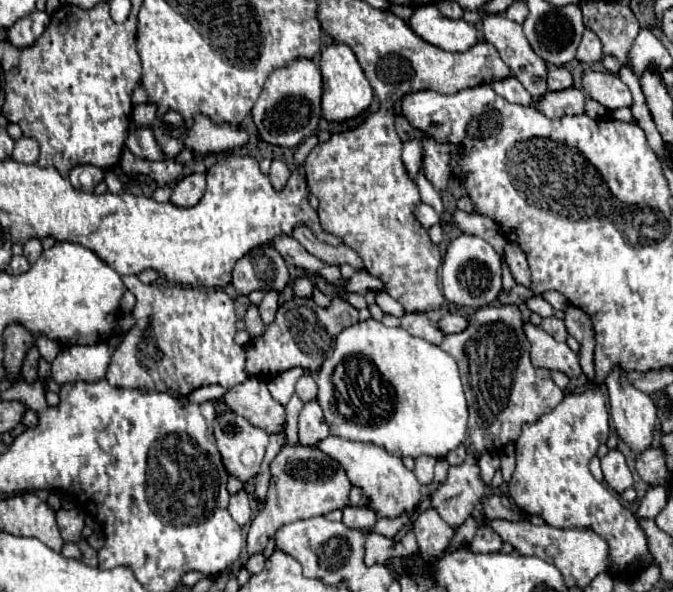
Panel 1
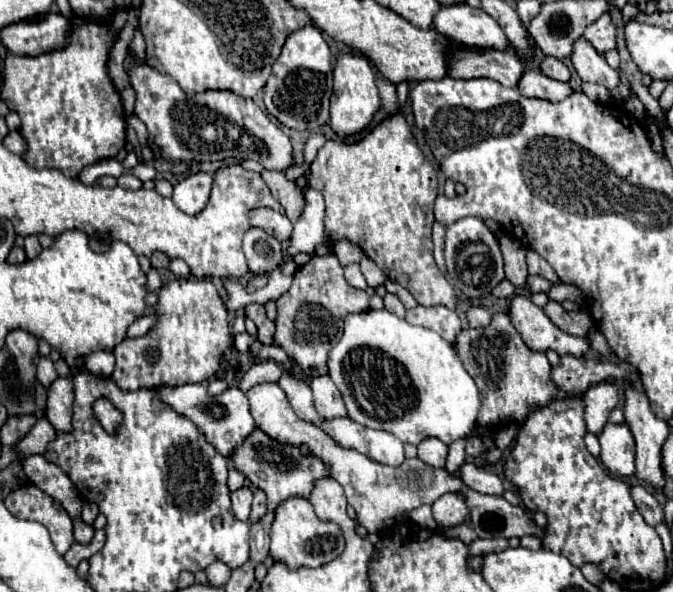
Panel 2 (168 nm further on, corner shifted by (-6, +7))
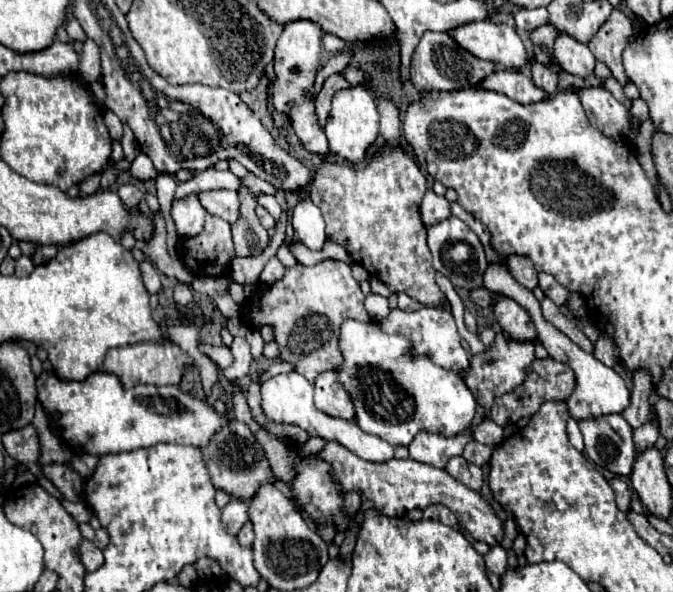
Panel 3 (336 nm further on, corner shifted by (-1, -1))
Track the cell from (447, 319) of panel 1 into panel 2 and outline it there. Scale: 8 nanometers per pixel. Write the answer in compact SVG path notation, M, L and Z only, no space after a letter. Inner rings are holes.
M471 308L467 312L467 320L471 328L485 328L491 324L491 314L485 308Z

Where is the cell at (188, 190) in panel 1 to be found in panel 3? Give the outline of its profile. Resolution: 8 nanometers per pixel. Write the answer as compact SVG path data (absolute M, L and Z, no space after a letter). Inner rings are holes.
M192 194L192 196L186 196L186 198L180 198L180 200L174 200L172 202L172 220L176 224L176 230L182 238L188 238L188 236L196 236L202 232L204 228L204 216L206 216L206 210L204 206L200 204L198 200L198 194Z

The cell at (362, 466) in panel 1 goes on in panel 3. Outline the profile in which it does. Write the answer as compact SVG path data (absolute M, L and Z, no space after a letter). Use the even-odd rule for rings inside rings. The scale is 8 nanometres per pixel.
M288 372L288 374L278 374L270 380L266 380L262 384L262 408L264 414L272 420L272 422L286 422L286 424L296 424L302 430L306 430L308 434L316 434L324 440L336 440L338 444L346 446L350 452L354 452L356 456L360 456L362 460L370 460L370 462L388 462L390 458L394 458L394 448L372 434L366 434L358 428L358 424L354 420L342 420L342 418L330 418L324 412L320 412L314 406L312 400L312 384L298 372Z

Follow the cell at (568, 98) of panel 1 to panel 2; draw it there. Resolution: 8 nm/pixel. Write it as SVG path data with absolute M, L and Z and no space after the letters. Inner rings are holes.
M525 70L517 82L517 90L527 98L543 98L551 102L563 100L565 96L569 96L569 92L573 92L567 82L553 80L537 70Z

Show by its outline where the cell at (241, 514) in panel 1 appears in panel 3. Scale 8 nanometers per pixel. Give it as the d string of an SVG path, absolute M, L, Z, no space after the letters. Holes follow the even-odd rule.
M234 498L222 508L222 524L234 536L240 532L246 520L248 520L248 504L244 500Z

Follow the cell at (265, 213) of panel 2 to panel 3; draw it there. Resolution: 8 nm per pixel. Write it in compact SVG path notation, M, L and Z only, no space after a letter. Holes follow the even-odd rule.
M212 190L212 192L202 192L200 194L202 206L214 214L224 218L226 222L234 224L240 218L240 198L232 190Z

